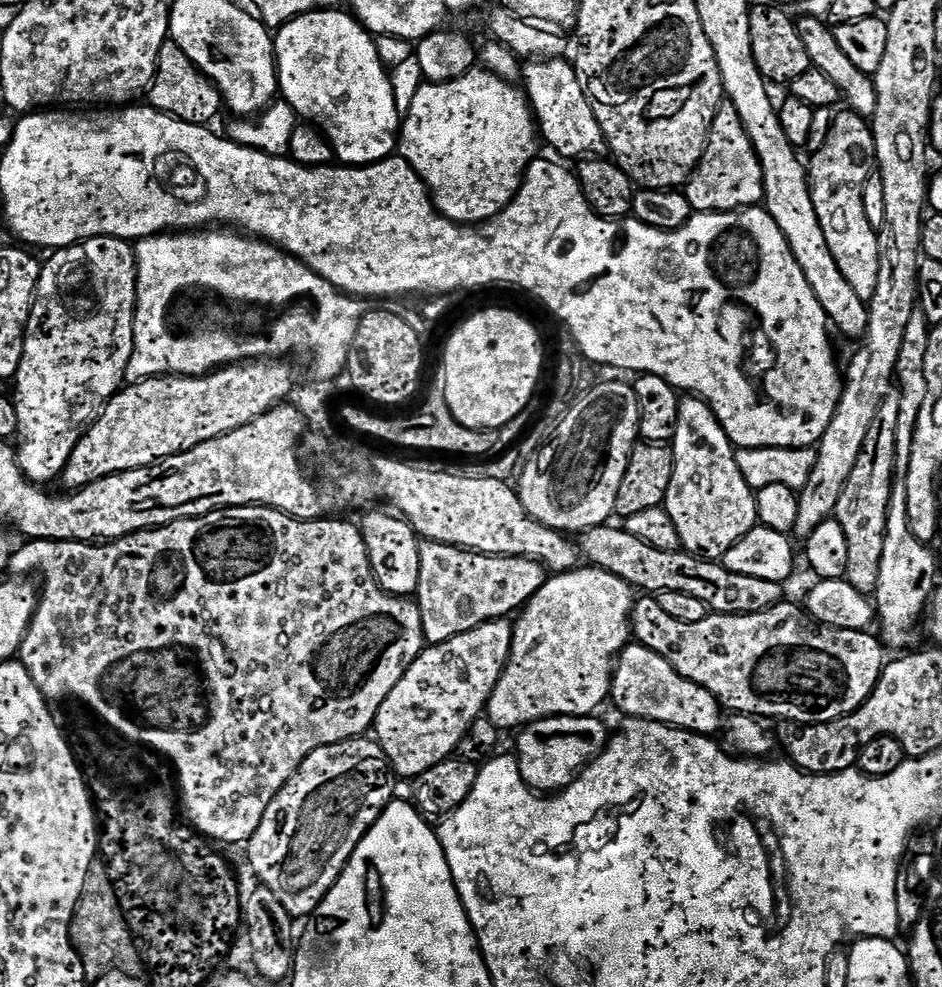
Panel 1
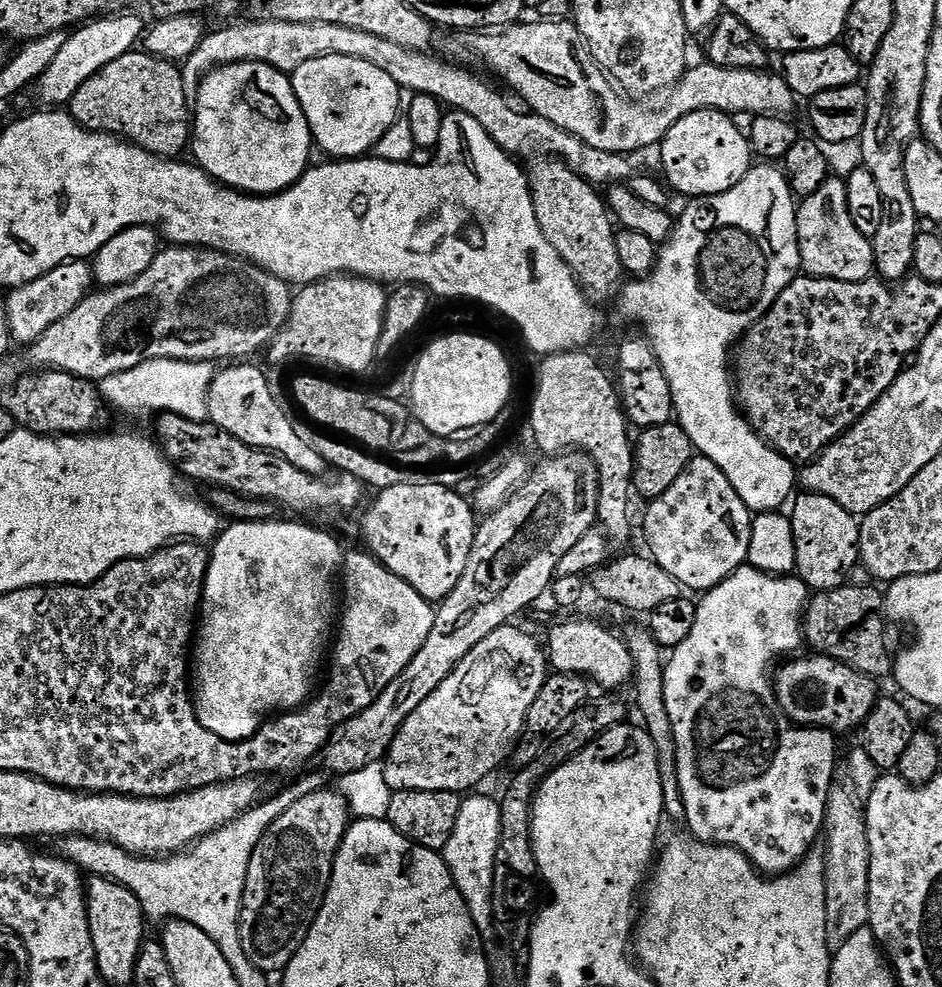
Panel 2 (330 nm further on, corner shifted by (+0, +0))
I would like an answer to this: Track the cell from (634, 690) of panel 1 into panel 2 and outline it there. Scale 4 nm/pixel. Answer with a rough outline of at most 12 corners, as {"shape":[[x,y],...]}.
{"shape":[[564,620],[546,640],[557,673],[604,690],[633,679],[623,639],[592,620]]}

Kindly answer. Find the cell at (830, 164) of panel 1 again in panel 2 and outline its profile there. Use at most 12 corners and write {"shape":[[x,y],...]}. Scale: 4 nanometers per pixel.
{"shape":[[829,178],[796,210],[800,266],[862,282],[872,241],[850,218],[844,180]]}

